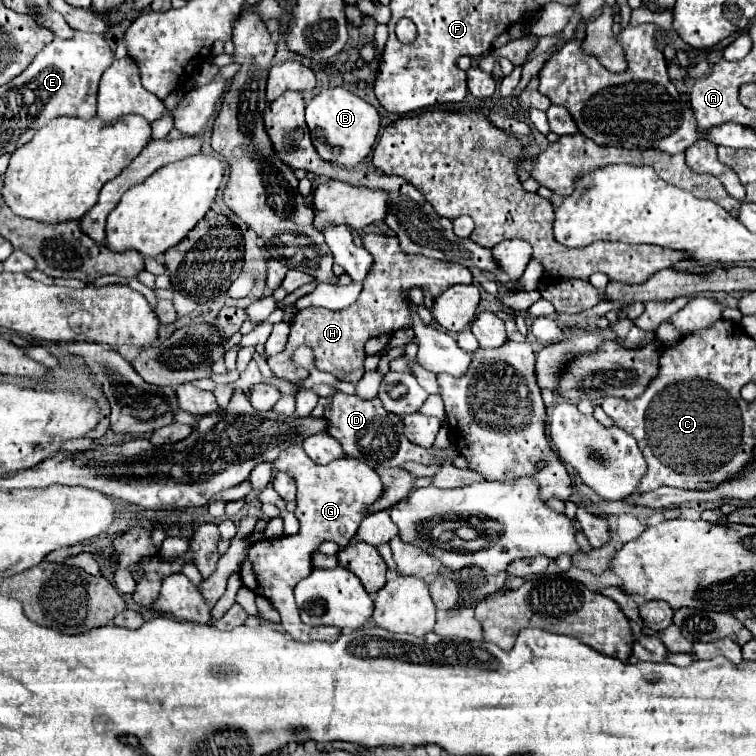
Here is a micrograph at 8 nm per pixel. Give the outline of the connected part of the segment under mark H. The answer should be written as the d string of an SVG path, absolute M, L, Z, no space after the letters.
M362 236L364 248L374 256L374 266L364 278L364 288L358 300L338 312L322 307L310 306L300 310L290 324L288 344L282 352L268 358L268 366L274 376L296 382L300 380L300 368L292 362L292 354L298 346L308 346L314 352L314 366L322 372L336 376L338 380L346 380L356 384L364 374L364 344L368 338L382 336L388 330L398 330L402 326L410 326L410 310L404 304L400 292L408 292L412 286L422 288L422 292L432 292L434 298L440 296L446 288L454 284L470 284L474 282L468 268L444 260L434 260L426 256L410 256L400 250L396 236Z

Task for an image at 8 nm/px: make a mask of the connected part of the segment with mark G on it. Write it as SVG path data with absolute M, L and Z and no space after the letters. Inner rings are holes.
M290 446L282 450L274 466L278 470L290 472L294 480L298 482L294 516L300 522L300 530L294 536L280 536L280 538L262 540L262 542L252 544L248 548L248 558L244 560L244 566L240 570L242 584L272 602L272 606L282 616L282 628L296 642L312 642L312 640L334 642L340 636L340 628L336 626L316 626L314 628L314 626L302 624L292 590L302 578L306 578L312 572L310 558L322 542L332 540L342 546L350 544L362 518L366 516L366 508L380 498L382 482L370 466L366 466L364 462L356 458L340 458L326 466L314 464L308 458L308 454L302 450L302 446ZM306 510L308 510L308 518L304 518Z

